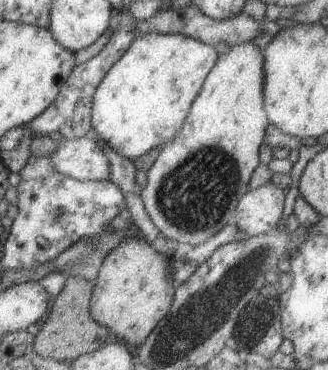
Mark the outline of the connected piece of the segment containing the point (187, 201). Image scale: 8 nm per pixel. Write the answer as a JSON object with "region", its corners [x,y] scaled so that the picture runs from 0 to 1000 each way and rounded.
{"region":[[[771,116],[701,119],[665,149],[652,181],[622,211],[622,224],[540,359],[497,395],[463,446],[442,459],[445,492],[430,508],[430,535],[448,584],[488,632],[530,657],[610,662],[634,651],[659,624],[710,597],[726,541],[762,508],[756,484],[787,449],[787,400],[805,376],[817,322],[805,300],[805,189],[796,127]]]}

